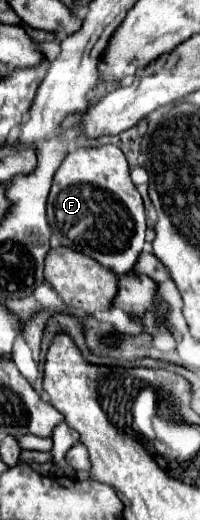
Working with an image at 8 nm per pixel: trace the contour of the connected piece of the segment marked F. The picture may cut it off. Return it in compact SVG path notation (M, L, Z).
M108 144L100 148L78 148L66 154L66 158L60 164L60 172L54 174L46 214L52 234L60 240L62 246L94 258L104 268L112 270L116 276L130 272L144 248L144 232L146 232L144 204L136 186L130 180L128 162L118 146Z

